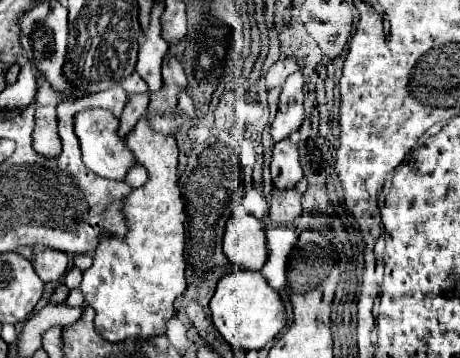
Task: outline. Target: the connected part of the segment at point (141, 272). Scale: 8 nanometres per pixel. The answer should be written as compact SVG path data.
M138 122L134 126L134 130L128 134L128 144L130 144L130 150L134 150L138 162L148 170L148 176L150 180L142 186L142 188L136 188L132 190L130 198L126 198L126 204L124 204L124 214L128 218L128 236L126 238L104 238L98 246L98 250L94 252L94 264L84 272L84 280L82 280L82 292L84 292L84 302L86 306L94 308L96 310L96 320L94 320L94 326L98 330L98 334L108 340L108 342L124 342L126 338L152 338L154 334L164 334L166 332L166 320L174 314L174 300L184 292L186 288L186 278L184 278L184 202L182 202L182 196L180 196L180 190L178 190L178 174L176 174L176 164L178 164L178 148L176 148L176 140L174 138L162 138L162 134L154 134L154 130L146 130L146 122Z

